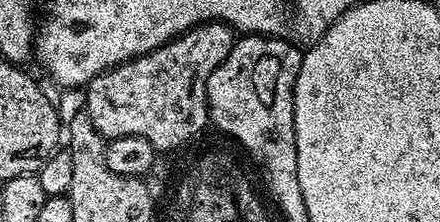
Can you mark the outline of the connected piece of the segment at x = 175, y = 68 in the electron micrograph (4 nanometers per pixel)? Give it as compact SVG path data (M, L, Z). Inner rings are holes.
M202 22L172 42L166 42L161 48L142 54L139 58L130 58L128 62L99 74L85 87L87 118L93 120L97 132L107 140L117 136L145 136L145 140L149 140L149 144L153 144L159 152L186 147L190 138L195 138L203 129L208 129L207 81L223 63L225 56L229 56L236 41L236 31L224 22Z

